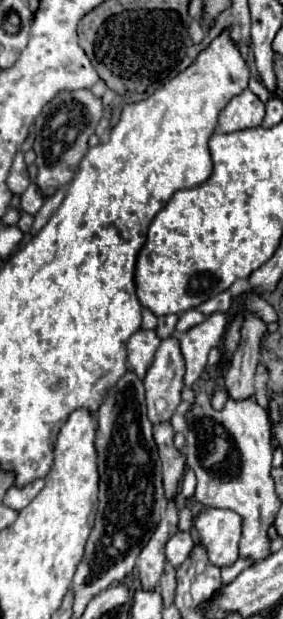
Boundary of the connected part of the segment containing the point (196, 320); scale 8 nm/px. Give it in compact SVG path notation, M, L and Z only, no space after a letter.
M195 309L185 311L185 313L179 317L179 323L177 323L175 331L177 331L177 333L185 333L185 331L189 331L191 327L195 327L195 325L199 325L199 323L203 323L203 321L205 321L205 315L203 315L203 313L199 313L199 311L195 311Z

